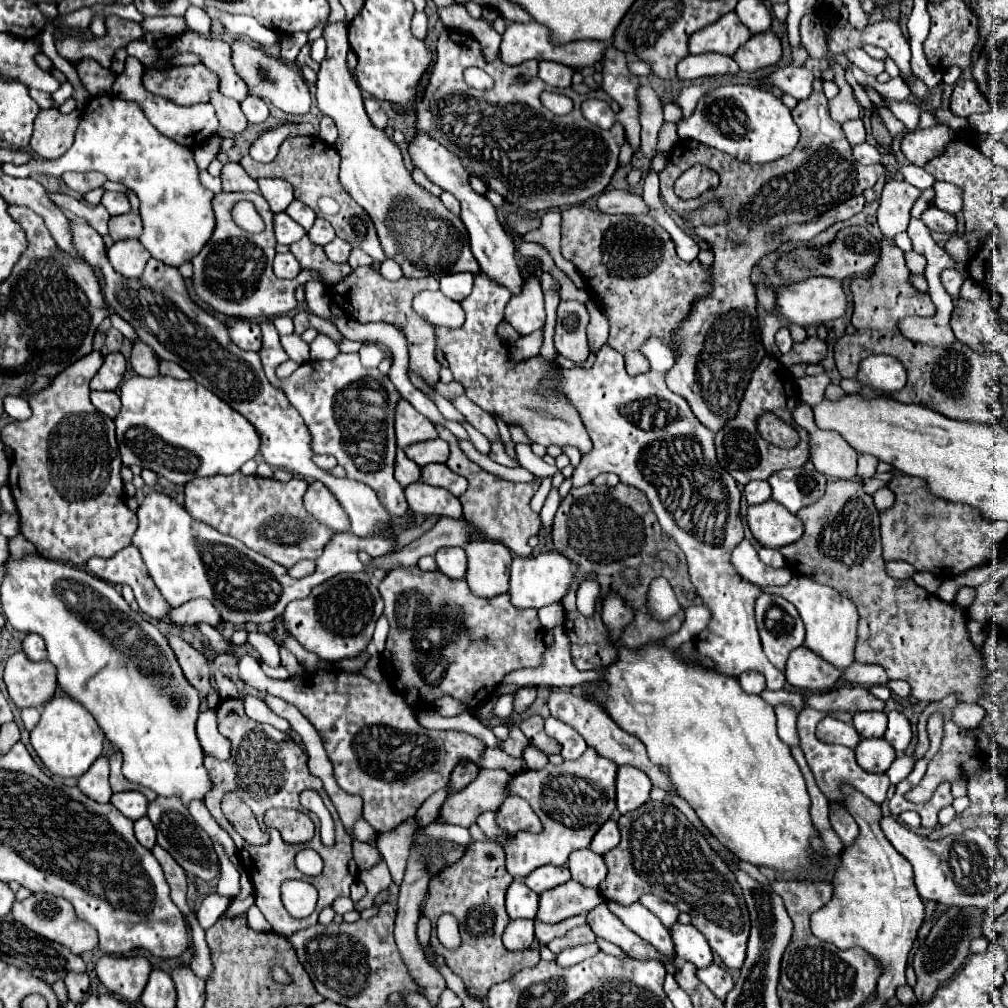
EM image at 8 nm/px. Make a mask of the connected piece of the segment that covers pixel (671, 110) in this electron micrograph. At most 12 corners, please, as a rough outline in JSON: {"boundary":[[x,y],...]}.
{"boundary":[[677,103],[663,107],[664,121],[677,123],[681,109]]}

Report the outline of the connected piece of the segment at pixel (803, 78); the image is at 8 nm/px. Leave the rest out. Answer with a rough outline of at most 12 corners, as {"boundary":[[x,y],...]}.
{"boundary":[[787,65],[769,83],[795,99],[813,91],[813,73]]}

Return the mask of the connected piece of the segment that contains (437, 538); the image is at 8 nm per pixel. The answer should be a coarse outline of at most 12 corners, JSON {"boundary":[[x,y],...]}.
{"boundary":[[441,517],[399,553],[375,557],[371,569],[415,565],[445,545],[467,545],[471,527]]}

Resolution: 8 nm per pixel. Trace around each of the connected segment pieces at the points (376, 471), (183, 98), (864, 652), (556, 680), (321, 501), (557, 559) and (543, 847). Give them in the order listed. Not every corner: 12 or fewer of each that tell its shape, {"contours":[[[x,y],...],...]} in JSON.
{"contours":[[[259,323],[269,382],[299,411],[315,453],[369,485],[391,519],[399,391],[357,353],[291,377],[275,325]],[[205,65],[145,69],[147,91],[177,105],[209,101]],[[829,481],[781,551],[859,611],[857,663],[917,701],[985,695],[965,611],[885,573],[879,511]],[[561,625],[539,667],[511,671],[505,685],[573,687],[605,667],[579,671]],[[309,483],[309,515],[335,533],[349,531],[347,513],[323,487]],[[557,551],[515,557],[511,605],[539,609],[567,593],[575,565]],[[591,747],[513,777],[541,833],[505,845],[525,877],[565,865],[615,811],[617,765]]]}

